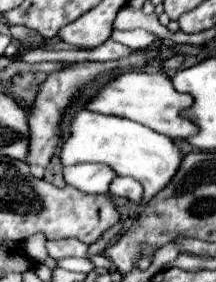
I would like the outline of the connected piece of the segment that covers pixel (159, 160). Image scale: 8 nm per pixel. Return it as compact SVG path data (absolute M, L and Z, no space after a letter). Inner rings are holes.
M80 111L76 113L72 121L72 133L68 141L64 141L60 151L62 165L76 165L76 163L104 163L118 171L118 175L134 177L144 187L143 209L148 201L160 193L176 175L180 169L180 163L184 159L180 147L166 135L156 133L136 121L124 119L124 117L110 117L94 111Z

